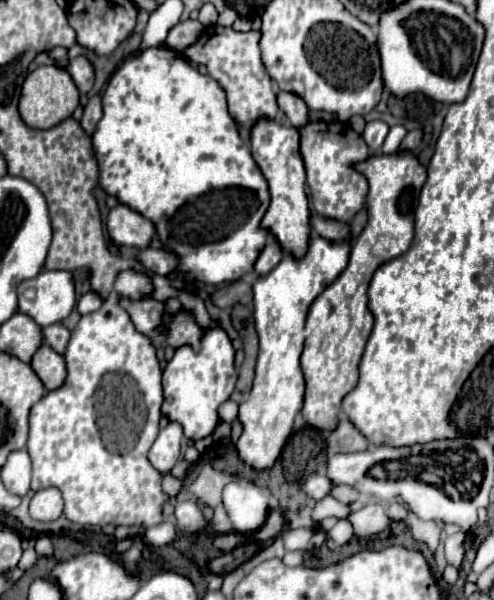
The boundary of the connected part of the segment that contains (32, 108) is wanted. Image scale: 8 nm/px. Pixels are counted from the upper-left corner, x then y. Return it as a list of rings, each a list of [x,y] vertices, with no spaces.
[[[40,65],[36,71],[32,71],[22,85],[20,95],[20,117],[22,121],[32,129],[50,129],[64,119],[68,119],[74,109],[78,107],[78,89],[68,75],[66,69],[54,67],[54,65]]]

